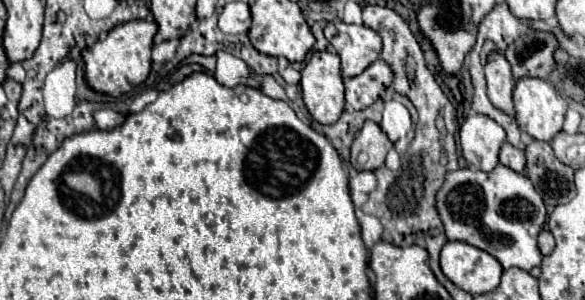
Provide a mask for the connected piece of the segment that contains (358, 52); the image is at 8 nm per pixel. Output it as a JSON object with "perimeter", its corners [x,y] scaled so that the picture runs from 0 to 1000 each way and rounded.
{"perimeter":[[[568,70],[557,83],[554,117],[585,197],[588,257],[615,250],[636,203],[646,197],[653,163],[650,117],[629,83],[595,83],[588,70]]]}

